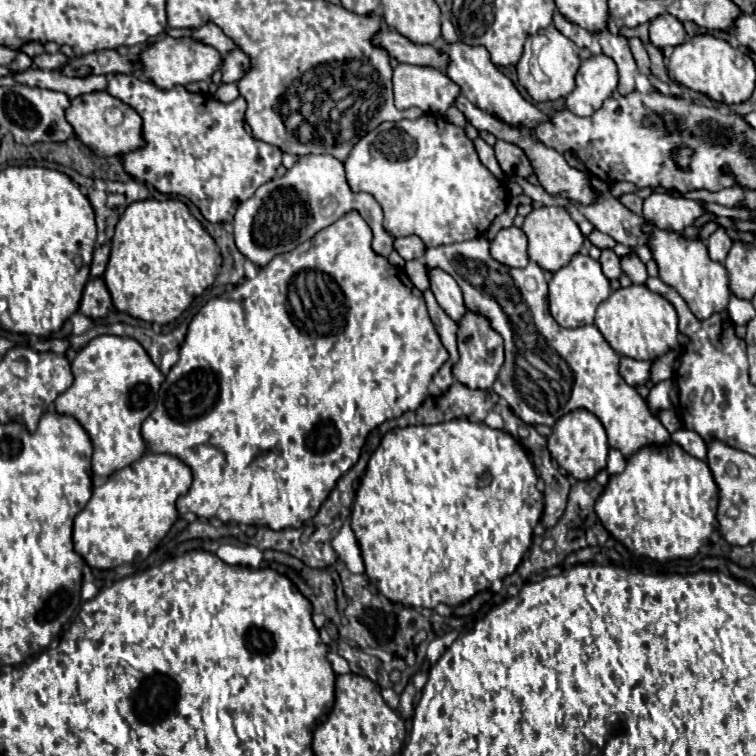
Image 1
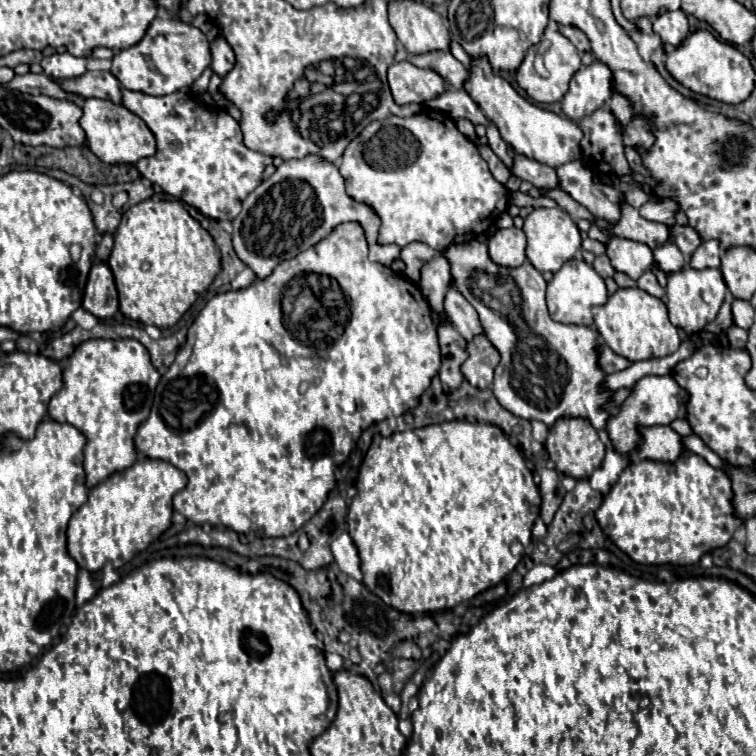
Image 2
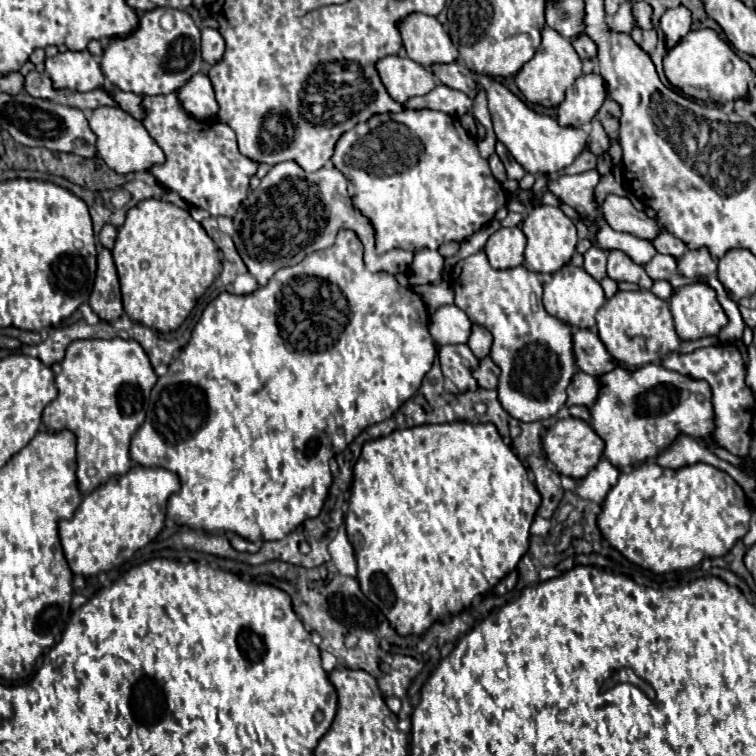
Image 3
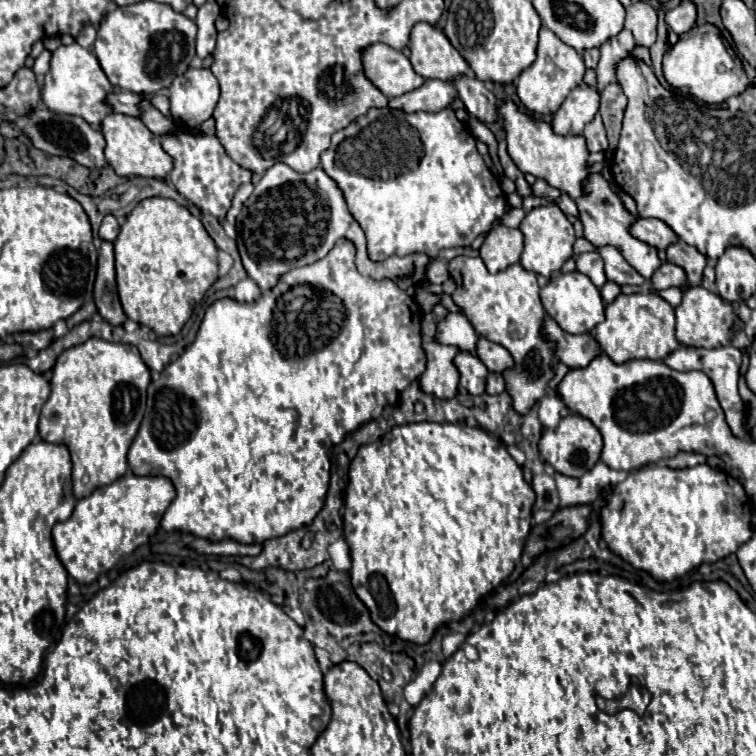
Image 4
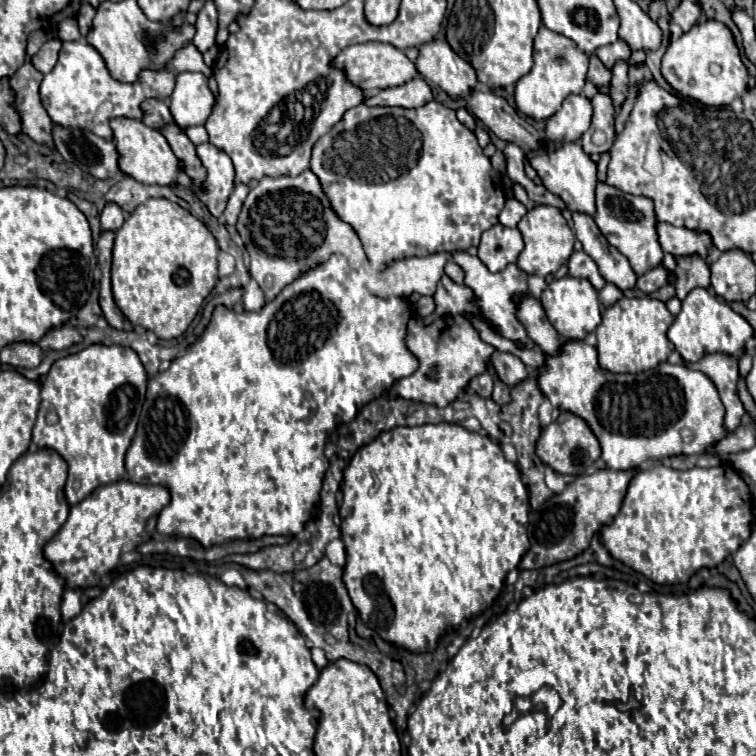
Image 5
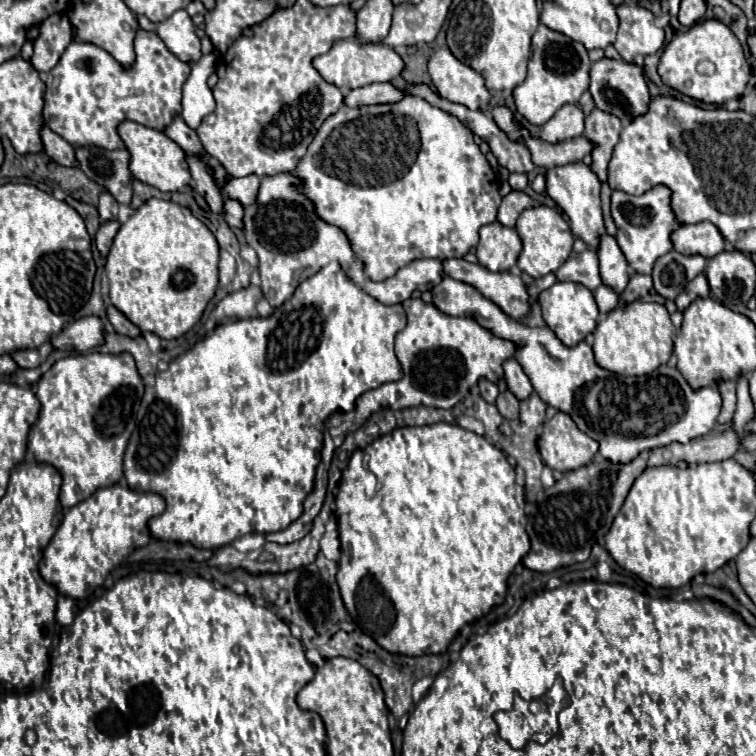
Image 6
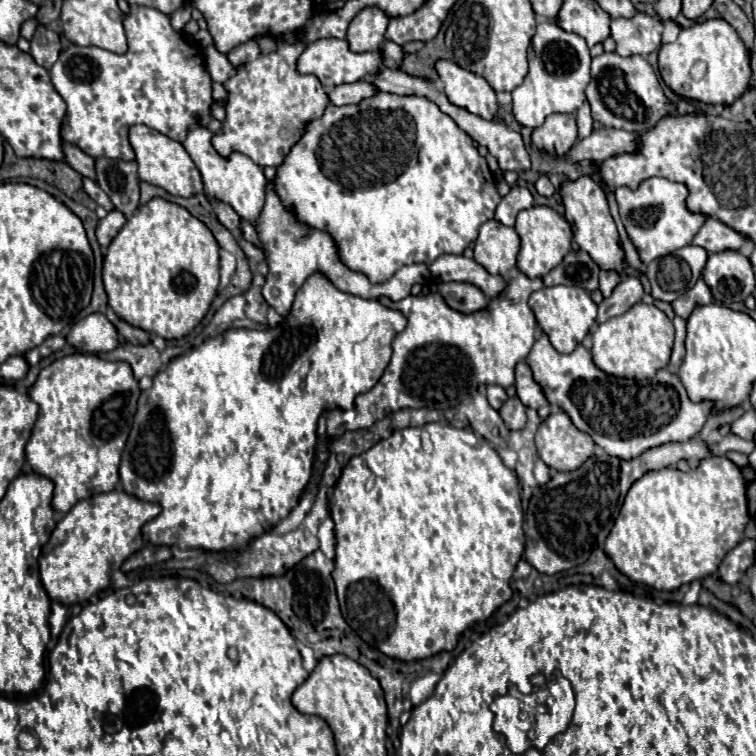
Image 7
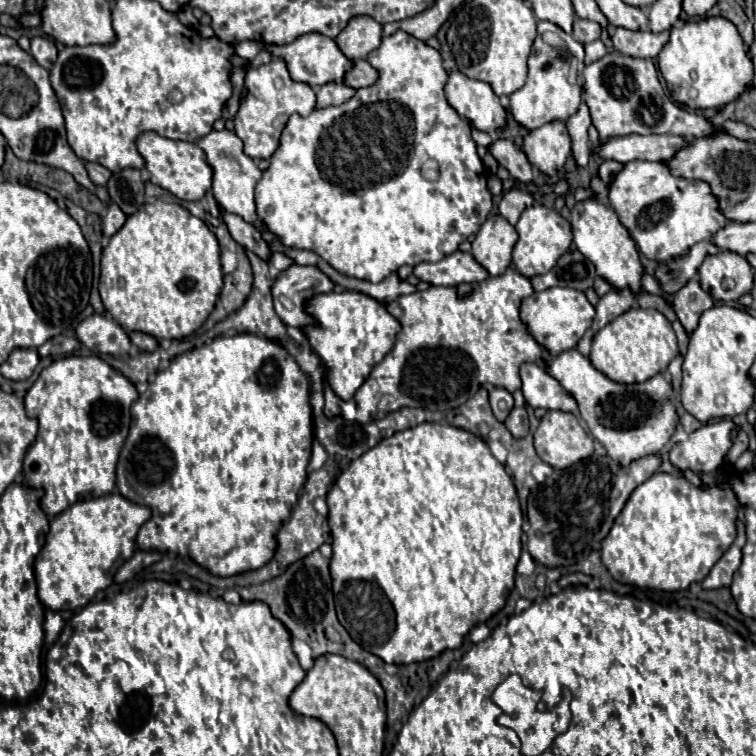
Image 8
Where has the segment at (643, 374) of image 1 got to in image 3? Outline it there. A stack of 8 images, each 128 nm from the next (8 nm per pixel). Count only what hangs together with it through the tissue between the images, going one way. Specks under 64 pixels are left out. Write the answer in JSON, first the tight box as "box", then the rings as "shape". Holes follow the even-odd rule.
{"box":[572,328,616,376],"shape":[[[576,328],[572,332],[572,352],[576,358],[576,368],[592,376],[600,376],[600,372],[610,372],[616,366],[598,334],[590,330]]]}

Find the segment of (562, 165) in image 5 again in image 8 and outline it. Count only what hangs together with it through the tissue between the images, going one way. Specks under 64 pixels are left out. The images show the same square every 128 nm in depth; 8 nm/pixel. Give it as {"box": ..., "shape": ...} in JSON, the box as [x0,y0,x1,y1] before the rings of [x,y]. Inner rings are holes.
{"box":[570,200,644,294],"shape":[[[584,200],[574,206],[570,224],[574,234],[574,244],[596,266],[596,274],[604,278],[608,284],[612,284],[616,290],[622,290],[628,286],[632,294],[640,294],[644,266],[640,262],[636,242],[632,240],[630,232],[620,224],[616,212],[602,202]]]}

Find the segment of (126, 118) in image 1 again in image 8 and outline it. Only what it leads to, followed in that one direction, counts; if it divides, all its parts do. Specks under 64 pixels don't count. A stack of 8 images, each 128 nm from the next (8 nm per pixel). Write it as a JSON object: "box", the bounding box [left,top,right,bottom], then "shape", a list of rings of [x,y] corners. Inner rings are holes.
{"box":[138,132,212,200],"shape":[[[142,132],[138,136],[138,150],[146,160],[146,170],[150,172],[150,182],[172,192],[180,200],[200,200],[212,186],[212,166],[206,162],[206,154],[194,142],[170,140],[156,132]]]}

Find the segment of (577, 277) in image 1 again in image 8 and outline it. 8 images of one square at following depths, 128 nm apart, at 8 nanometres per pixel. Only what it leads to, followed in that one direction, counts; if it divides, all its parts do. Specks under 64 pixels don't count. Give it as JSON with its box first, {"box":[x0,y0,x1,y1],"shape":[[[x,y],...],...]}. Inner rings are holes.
{"box":[520,288,594,356],"shape":[[[548,288],[542,292],[534,292],[532,296],[522,300],[520,306],[520,320],[524,322],[528,334],[546,348],[552,356],[558,356],[566,350],[576,348],[578,340],[590,328],[594,320],[594,308],[586,300],[584,292],[572,288]]]}

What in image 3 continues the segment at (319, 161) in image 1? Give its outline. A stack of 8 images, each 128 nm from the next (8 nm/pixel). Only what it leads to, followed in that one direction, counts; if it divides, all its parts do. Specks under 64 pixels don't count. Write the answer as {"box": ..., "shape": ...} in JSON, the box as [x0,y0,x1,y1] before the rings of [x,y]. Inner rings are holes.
{"box":[234,162,414,286],"shape":[[[280,162],[280,164],[270,168],[270,172],[260,180],[260,186],[254,192],[250,192],[248,198],[240,206],[242,206],[244,212],[238,212],[234,216],[234,228],[238,230],[238,234],[240,234],[240,238],[246,246],[246,252],[250,256],[250,258],[244,258],[244,264],[250,270],[250,274],[258,280],[260,286],[266,286],[276,270],[286,268],[286,266],[294,266],[294,264],[302,262],[308,254],[312,254],[316,250],[330,248],[340,230],[354,230],[358,234],[360,242],[364,244],[364,264],[366,264],[368,270],[372,270],[372,272],[384,270],[384,272],[396,276],[396,274],[408,274],[408,270],[412,266],[414,252],[390,250],[384,256],[376,254],[376,250],[374,250],[374,228],[372,228],[372,224],[368,224],[368,218],[364,218],[352,206],[352,202],[348,198],[348,192],[346,192],[346,178],[332,164],[326,164],[320,170],[308,174],[298,164]],[[320,200],[324,204],[324,218],[326,218],[326,228],[322,230],[322,234],[320,234]]]}

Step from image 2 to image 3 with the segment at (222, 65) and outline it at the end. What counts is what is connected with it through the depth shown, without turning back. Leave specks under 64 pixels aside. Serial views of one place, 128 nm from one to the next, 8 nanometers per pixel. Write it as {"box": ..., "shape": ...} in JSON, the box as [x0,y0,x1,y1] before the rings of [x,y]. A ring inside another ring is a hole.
{"box":[202,28,224,64],"shape":[[[202,28],[202,60],[206,64],[216,64],[224,54],[224,38],[214,28]]]}

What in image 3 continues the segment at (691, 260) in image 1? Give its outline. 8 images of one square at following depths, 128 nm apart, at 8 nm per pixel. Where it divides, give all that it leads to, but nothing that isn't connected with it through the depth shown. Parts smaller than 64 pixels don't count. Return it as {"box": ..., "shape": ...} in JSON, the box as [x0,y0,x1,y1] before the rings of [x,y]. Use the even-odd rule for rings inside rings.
{"box":[670,284,728,340],"shape":[[[706,284],[676,288],[670,300],[670,310],[682,340],[718,336],[720,328],[728,324],[728,318],[716,300],[716,292]]]}

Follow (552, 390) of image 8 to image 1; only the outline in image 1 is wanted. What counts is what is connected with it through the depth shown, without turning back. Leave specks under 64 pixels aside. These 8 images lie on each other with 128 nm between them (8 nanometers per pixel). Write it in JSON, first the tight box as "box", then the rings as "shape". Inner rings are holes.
{"box":[430,268,466,322],"shape":[[[436,268],[436,270],[430,270],[430,288],[438,304],[444,308],[444,312],[454,322],[460,322],[460,318],[466,314],[466,306],[456,280],[452,280],[452,276],[448,276],[444,270]]]}

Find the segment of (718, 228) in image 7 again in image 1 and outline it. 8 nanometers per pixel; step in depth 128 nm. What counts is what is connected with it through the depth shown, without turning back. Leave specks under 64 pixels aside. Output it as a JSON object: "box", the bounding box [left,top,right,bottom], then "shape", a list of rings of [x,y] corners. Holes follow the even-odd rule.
{"box":[454,94,598,206],"shape":[[[460,94],[460,96],[454,100],[454,106],[466,116],[466,120],[468,120],[476,130],[486,130],[486,132],[494,134],[498,140],[506,140],[506,142],[512,142],[512,144],[520,144],[520,148],[524,148],[524,152],[528,152],[528,158],[532,160],[532,166],[536,168],[536,176],[538,176],[542,188],[544,188],[548,194],[552,194],[552,196],[562,196],[562,198],[568,198],[568,200],[572,200],[572,202],[580,202],[580,204],[584,204],[584,206],[588,206],[588,204],[592,204],[592,202],[598,200],[598,192],[590,188],[590,176],[588,176],[588,172],[578,170],[578,168],[572,168],[560,152],[556,152],[554,148],[548,148],[548,146],[544,146],[542,142],[534,140],[524,128],[512,128],[512,126],[500,122],[500,120],[494,118],[492,114],[488,114],[488,112],[480,110],[478,106],[474,106],[464,94]]]}

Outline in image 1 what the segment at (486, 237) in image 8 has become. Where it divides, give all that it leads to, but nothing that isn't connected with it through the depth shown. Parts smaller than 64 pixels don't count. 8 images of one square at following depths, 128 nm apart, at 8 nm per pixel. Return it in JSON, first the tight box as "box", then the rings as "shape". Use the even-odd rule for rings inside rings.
{"box":[490,226,528,268],"shape":[[[510,226],[500,230],[496,238],[490,242],[490,254],[494,260],[510,268],[524,268],[528,264],[526,246],[528,246],[528,240],[524,232],[516,226]]]}

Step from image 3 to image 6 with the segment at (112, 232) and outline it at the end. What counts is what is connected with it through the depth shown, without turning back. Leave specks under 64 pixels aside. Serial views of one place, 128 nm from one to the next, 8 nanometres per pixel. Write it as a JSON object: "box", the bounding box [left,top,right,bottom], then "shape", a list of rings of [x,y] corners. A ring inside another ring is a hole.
{"box":[98,192,118,220],"shape":[[[102,192],[102,194],[100,194],[98,212],[100,212],[100,218],[102,218],[102,220],[114,220],[114,218],[118,216],[118,204],[116,204],[116,200],[112,198],[112,194],[108,194],[108,192]]]}

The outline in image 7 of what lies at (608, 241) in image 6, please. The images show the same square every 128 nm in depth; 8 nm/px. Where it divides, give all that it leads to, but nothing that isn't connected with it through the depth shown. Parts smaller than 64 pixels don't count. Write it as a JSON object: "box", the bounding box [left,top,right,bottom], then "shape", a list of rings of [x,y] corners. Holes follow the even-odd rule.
{"box":[600,270,620,298],"shape":[[[614,270],[600,272],[600,292],[602,292],[602,296],[608,298],[618,282],[620,282],[620,274],[616,274]]]}

